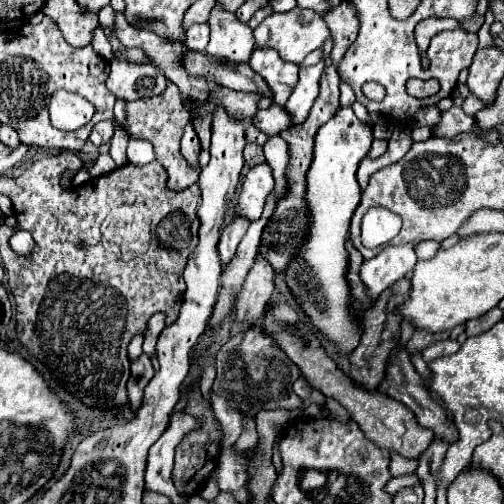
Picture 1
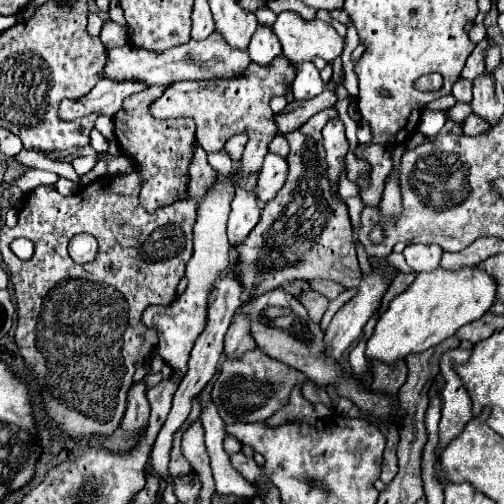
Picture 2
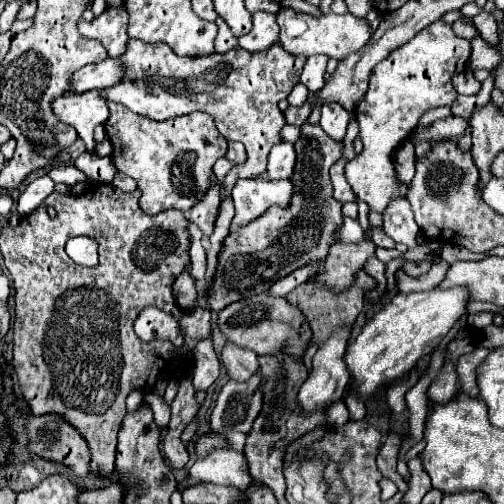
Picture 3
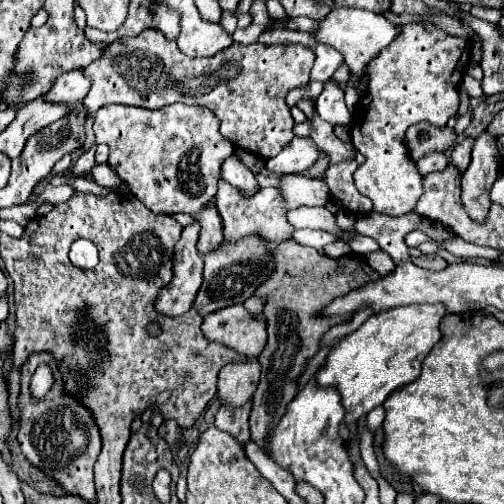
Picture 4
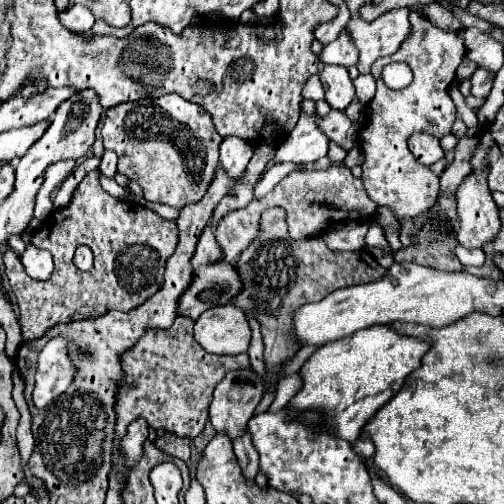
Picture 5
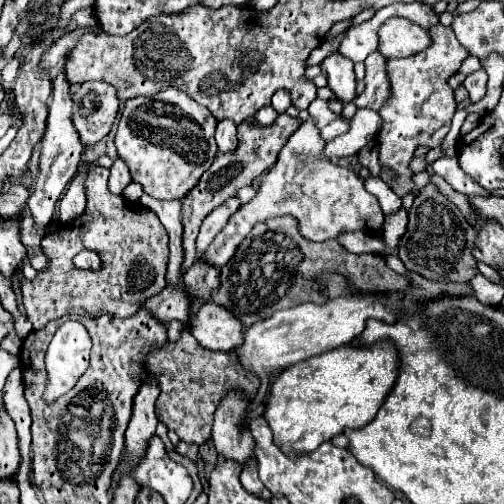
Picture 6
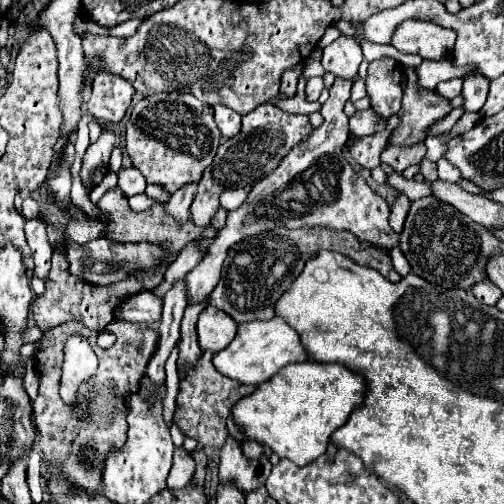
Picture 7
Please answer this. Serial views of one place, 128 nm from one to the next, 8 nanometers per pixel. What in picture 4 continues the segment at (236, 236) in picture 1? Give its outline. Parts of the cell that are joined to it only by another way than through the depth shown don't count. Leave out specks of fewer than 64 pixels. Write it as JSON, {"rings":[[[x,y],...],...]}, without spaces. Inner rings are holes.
{"rings":[[[234,152],[230,154],[222,166],[220,166],[220,178],[228,184],[232,184],[234,188],[240,188],[246,192],[246,196],[252,196],[254,192],[260,190],[254,174],[250,172],[250,168],[240,160],[240,156]],[[288,174],[282,176],[284,182],[280,184],[288,210],[298,208],[302,204],[306,206],[324,206],[328,202],[328,186],[324,180],[306,178],[300,174]]]}

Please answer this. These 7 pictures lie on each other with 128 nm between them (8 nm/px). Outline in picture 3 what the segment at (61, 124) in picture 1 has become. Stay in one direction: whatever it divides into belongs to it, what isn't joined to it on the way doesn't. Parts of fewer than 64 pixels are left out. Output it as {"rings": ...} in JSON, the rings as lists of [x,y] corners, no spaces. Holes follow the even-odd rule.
{"rings":[[[100,90],[84,94],[65,93],[52,102],[52,112],[58,120],[70,122],[82,136],[94,134],[94,128],[108,120],[108,106],[100,96]]]}

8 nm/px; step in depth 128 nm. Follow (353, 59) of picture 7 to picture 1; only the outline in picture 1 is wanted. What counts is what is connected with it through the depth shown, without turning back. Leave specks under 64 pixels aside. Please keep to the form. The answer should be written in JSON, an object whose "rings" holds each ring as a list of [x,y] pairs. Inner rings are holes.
{"rings":[[[350,106],[340,108],[336,116],[326,122],[314,140],[314,160],[308,172],[308,208],[312,212],[312,228],[308,244],[302,246],[296,262],[290,264],[286,284],[298,298],[300,306],[310,316],[310,324],[316,326],[322,336],[330,338],[338,350],[350,352],[360,342],[360,328],[352,320],[350,312],[350,288],[344,282],[348,268],[348,254],[344,242],[348,236],[348,224],[356,204],[360,202],[360,186],[356,182],[356,170],[366,156],[372,142],[372,134],[356,118]]]}

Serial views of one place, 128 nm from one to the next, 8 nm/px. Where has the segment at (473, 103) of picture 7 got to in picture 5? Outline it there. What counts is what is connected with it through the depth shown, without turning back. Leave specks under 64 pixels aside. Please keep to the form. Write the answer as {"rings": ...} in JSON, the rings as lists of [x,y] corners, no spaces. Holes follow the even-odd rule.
{"rings":[[[476,68],[476,72],[470,78],[470,82],[472,82],[472,90],[470,92],[472,92],[472,96],[486,98],[488,92],[490,92],[490,88],[492,88],[492,80],[494,80],[492,74],[488,74],[482,68]]]}

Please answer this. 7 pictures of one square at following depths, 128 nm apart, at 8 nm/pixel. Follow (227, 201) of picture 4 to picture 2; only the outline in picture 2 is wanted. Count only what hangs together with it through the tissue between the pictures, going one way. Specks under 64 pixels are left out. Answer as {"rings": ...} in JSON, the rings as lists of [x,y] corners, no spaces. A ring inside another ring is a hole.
{"rings":[[[224,150],[214,152],[214,154],[208,154],[208,156],[210,156],[208,162],[210,162],[218,172],[228,172],[228,170],[232,170],[232,160],[230,160],[230,156],[228,156]]]}

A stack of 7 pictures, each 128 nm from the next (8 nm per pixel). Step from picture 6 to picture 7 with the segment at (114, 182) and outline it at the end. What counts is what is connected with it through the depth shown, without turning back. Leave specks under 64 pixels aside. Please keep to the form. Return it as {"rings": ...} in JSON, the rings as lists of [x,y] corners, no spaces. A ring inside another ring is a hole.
{"rings":[[[122,168],[118,172],[118,188],[126,194],[126,196],[134,196],[134,194],[142,194],[146,190],[146,178],[142,176],[142,172],[138,172],[136,168]]]}

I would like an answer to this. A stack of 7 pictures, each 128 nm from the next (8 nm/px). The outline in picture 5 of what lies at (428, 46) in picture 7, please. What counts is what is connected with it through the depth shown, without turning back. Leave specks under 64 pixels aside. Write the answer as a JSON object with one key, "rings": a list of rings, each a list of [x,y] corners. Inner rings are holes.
{"rings":[[[398,8],[378,16],[374,22],[366,22],[362,18],[348,22],[346,30],[352,40],[356,40],[356,48],[360,48],[360,60],[356,64],[360,74],[368,74],[374,60],[392,56],[400,50],[402,42],[412,32],[408,14],[408,8]]]}

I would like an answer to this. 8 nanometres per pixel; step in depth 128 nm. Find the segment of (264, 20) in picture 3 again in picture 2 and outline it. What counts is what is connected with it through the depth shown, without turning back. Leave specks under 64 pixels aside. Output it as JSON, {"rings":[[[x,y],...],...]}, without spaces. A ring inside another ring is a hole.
{"rings":[[[258,26],[248,44],[248,52],[254,62],[270,64],[272,58],[282,52],[282,48],[280,48],[280,42],[270,26]]]}

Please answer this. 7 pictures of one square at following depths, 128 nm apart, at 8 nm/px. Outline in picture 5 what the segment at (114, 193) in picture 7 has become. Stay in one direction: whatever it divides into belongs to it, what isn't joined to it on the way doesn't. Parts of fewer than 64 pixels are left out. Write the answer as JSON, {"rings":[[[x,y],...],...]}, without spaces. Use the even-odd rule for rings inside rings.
{"rings":[[[92,170],[78,184],[70,204],[54,210],[42,228],[32,234],[32,244],[50,250],[54,258],[54,274],[44,280],[32,280],[20,268],[14,250],[4,252],[8,282],[16,294],[20,308],[20,328],[24,340],[40,338],[48,326],[68,320],[98,318],[110,310],[132,310],[144,304],[164,284],[164,266],[178,242],[178,228],[172,220],[160,218],[146,206],[132,200],[112,198],[100,186],[100,170]],[[86,244],[94,252],[94,266],[82,272],[74,266],[72,256],[78,246]]]}

